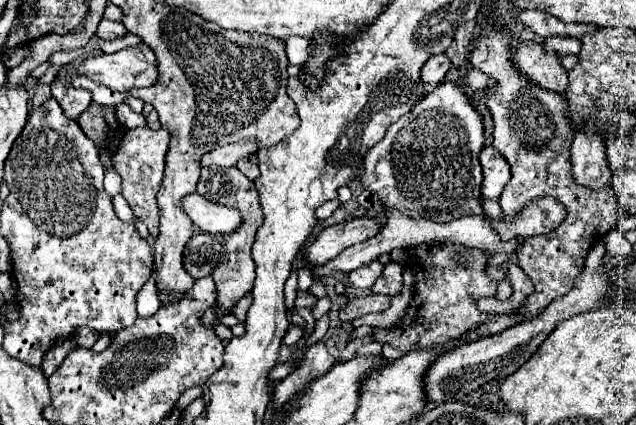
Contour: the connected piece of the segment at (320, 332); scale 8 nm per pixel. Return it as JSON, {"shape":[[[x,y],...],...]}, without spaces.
{"shape":[[[326,313],[324,317],[320,317],[318,319],[318,323],[316,323],[316,329],[314,329],[314,333],[310,335],[306,339],[305,348],[302,350],[301,355],[304,355],[307,348],[312,344],[316,343],[316,341],[320,341],[324,335],[326,335],[326,331],[328,331],[328,327],[330,327],[330,315]]]}

